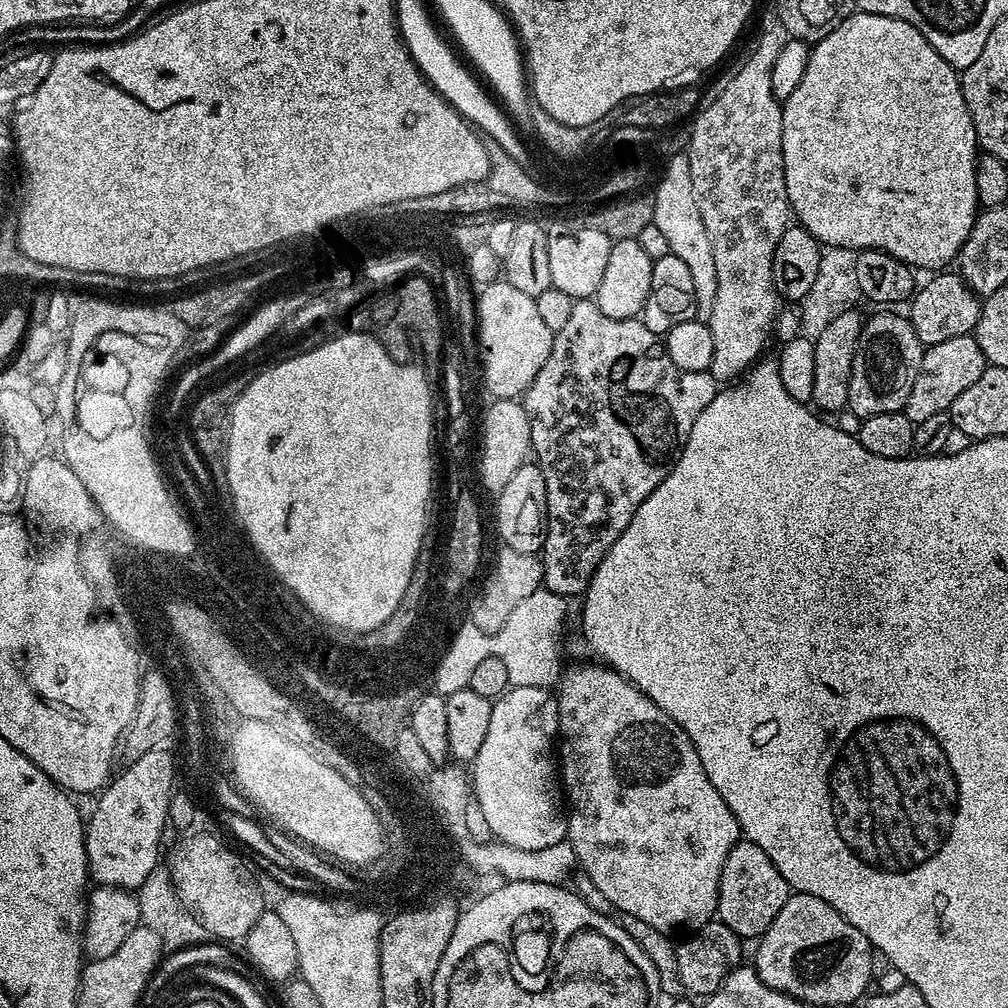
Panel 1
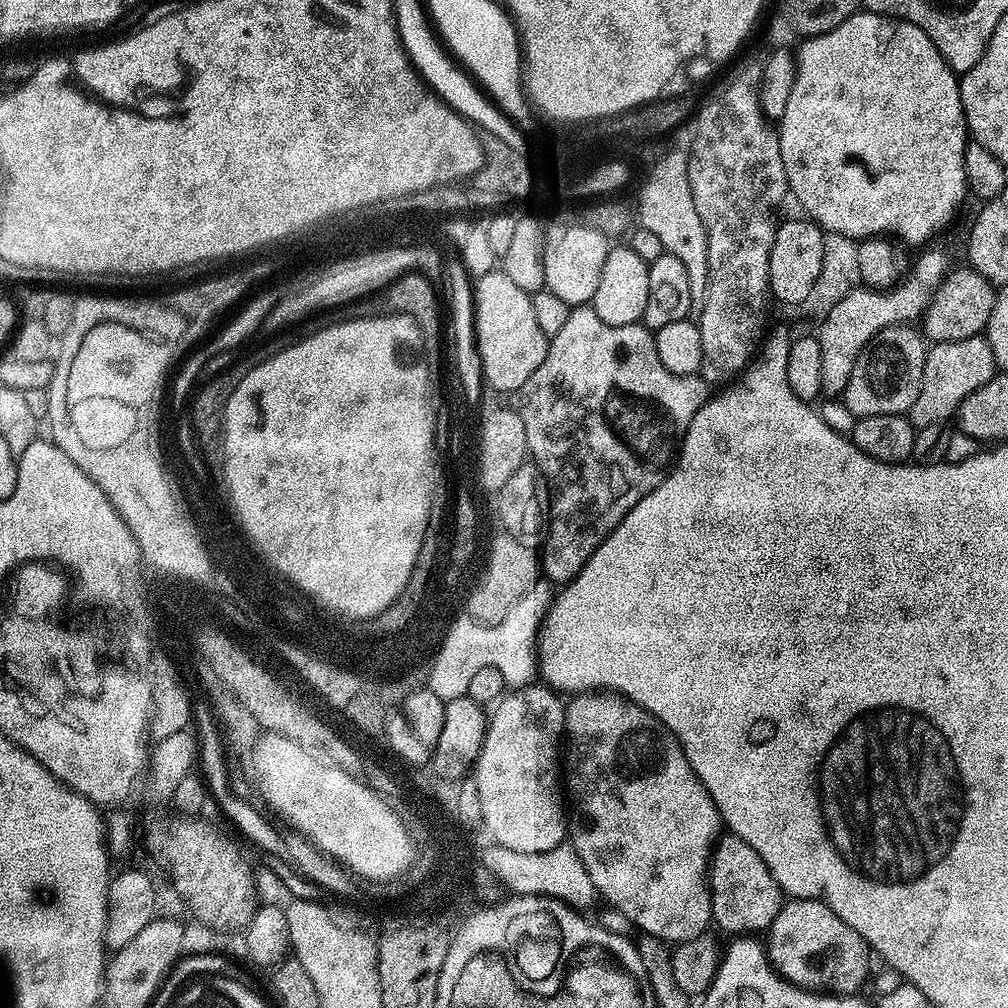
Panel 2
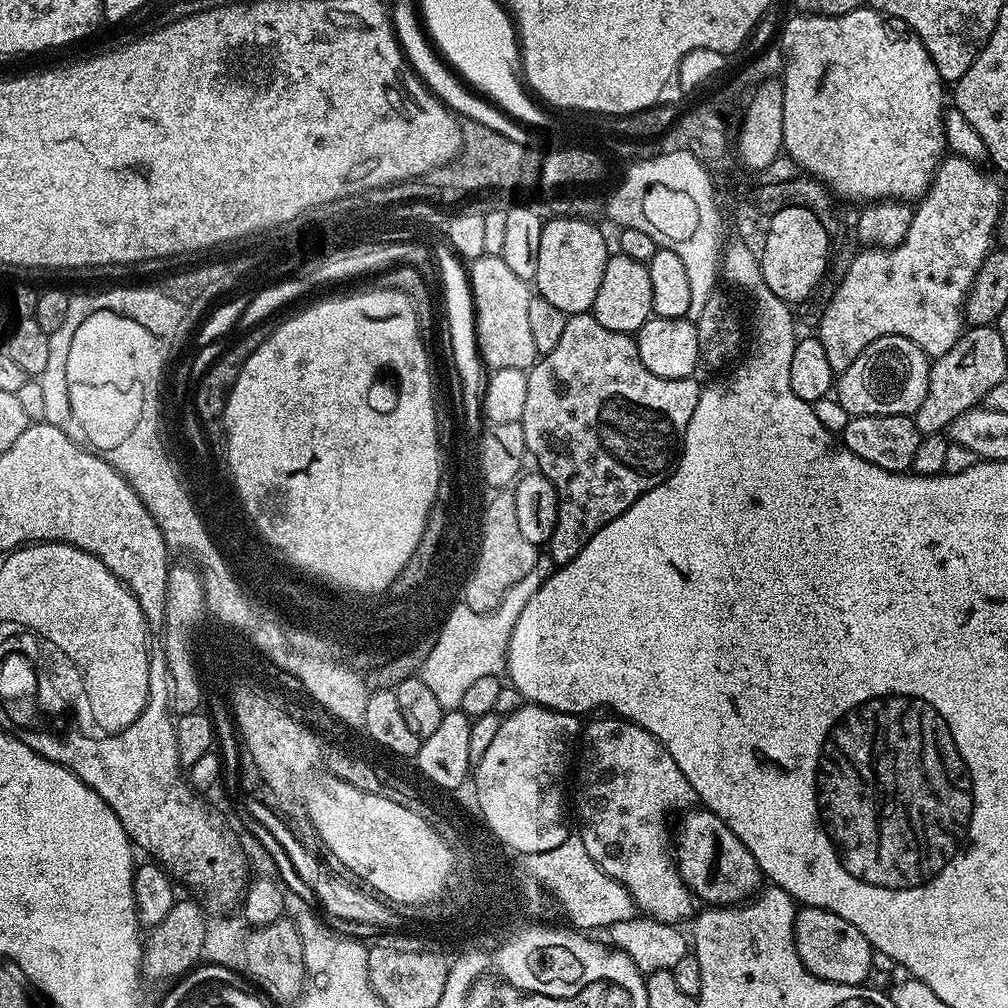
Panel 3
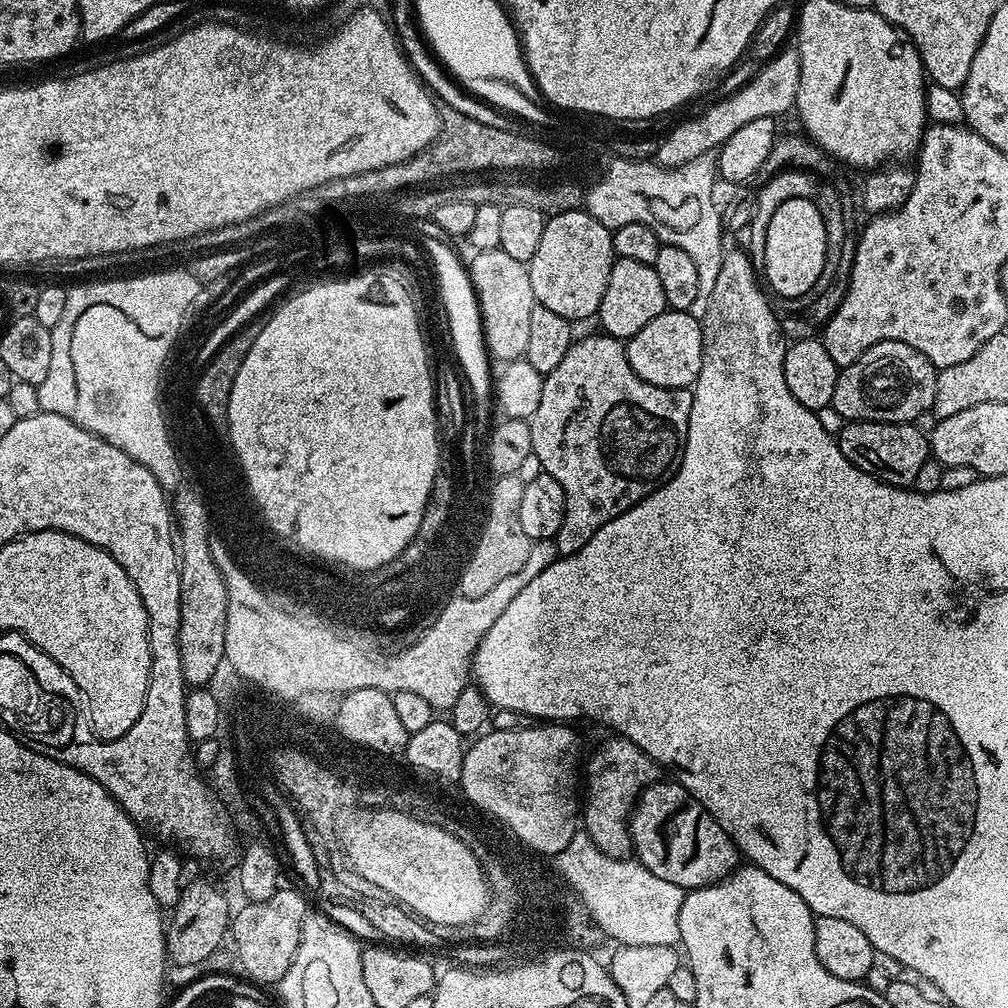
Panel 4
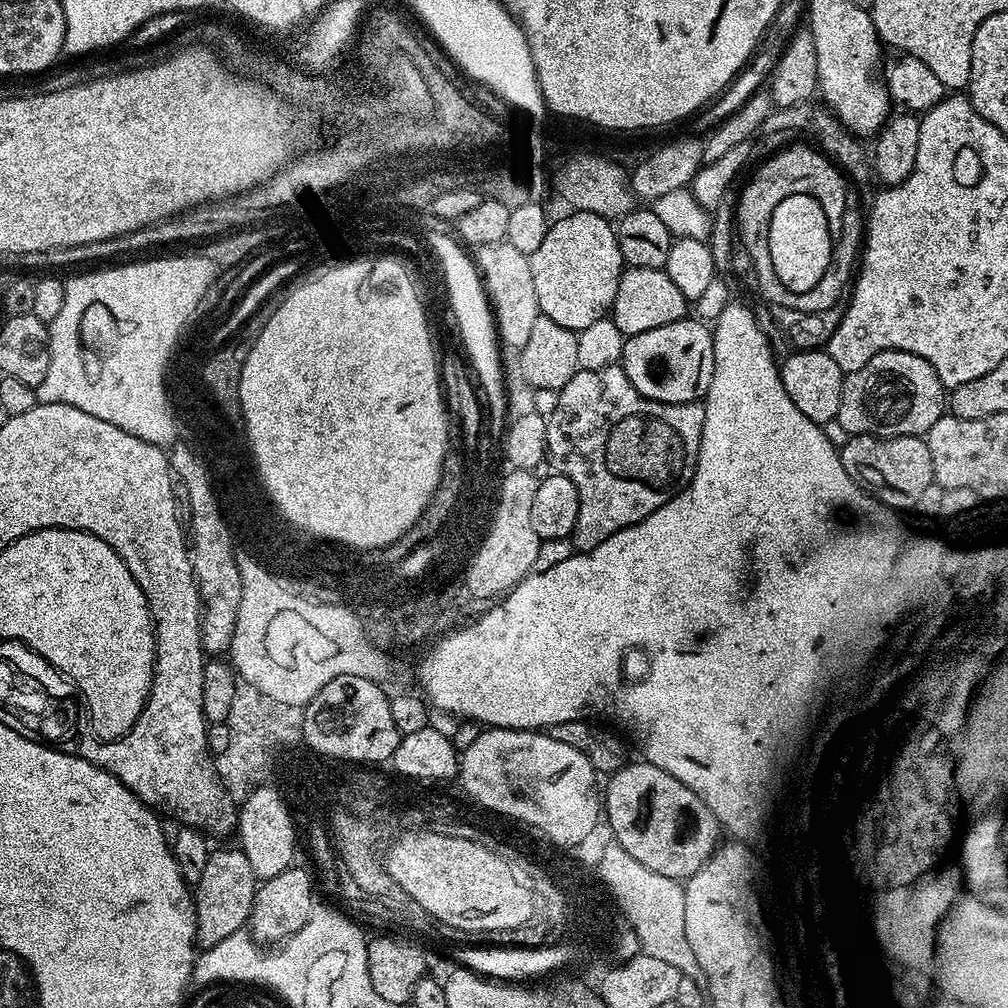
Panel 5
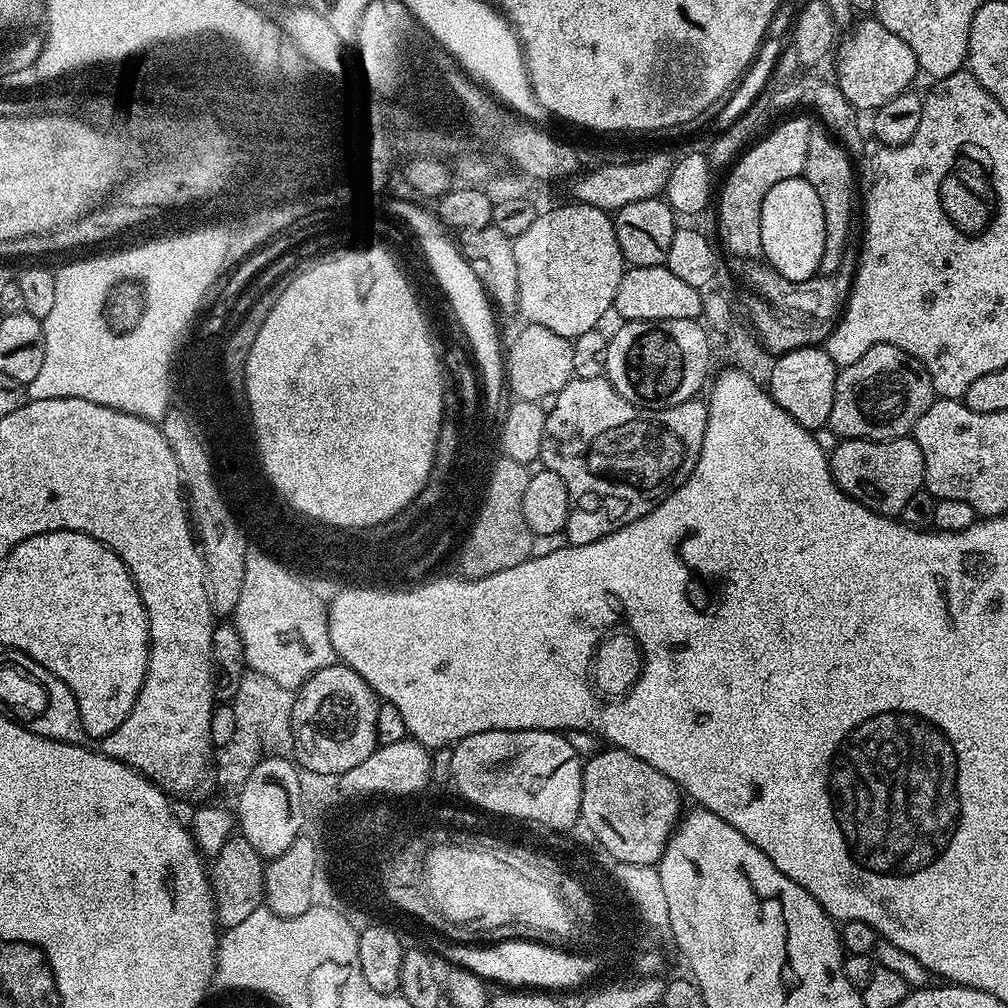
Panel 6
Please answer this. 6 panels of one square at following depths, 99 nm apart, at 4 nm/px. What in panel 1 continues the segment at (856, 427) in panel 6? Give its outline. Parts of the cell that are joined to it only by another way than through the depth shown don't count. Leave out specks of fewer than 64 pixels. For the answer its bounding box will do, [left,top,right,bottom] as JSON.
[847,310,925,418]

